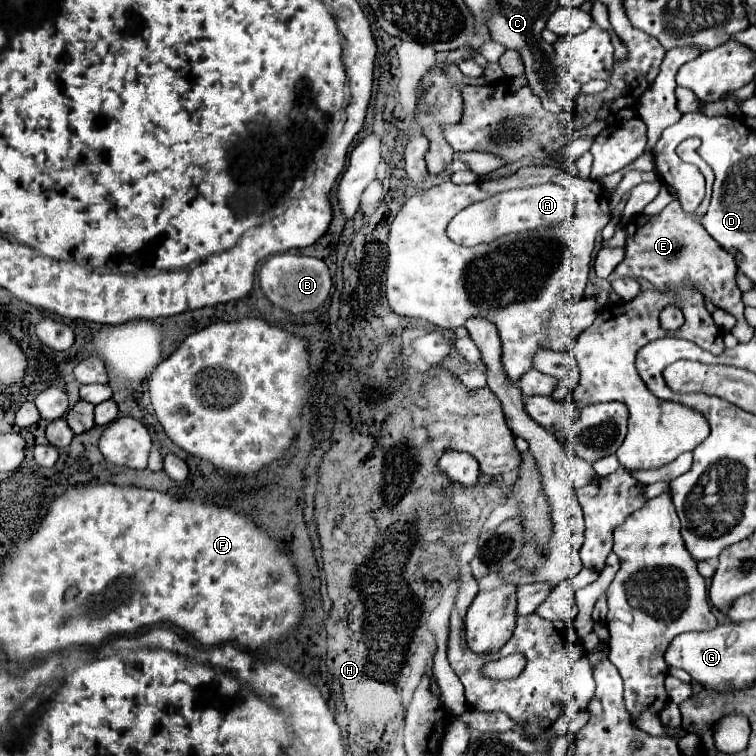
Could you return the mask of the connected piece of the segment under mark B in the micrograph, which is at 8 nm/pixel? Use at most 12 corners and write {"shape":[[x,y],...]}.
{"shape":[[272,255],[264,295],[290,313],[318,309],[332,279],[322,259]]}

